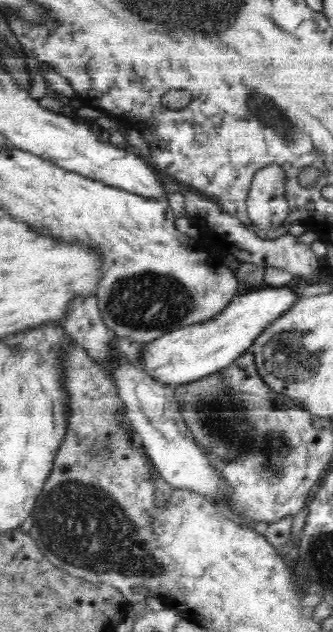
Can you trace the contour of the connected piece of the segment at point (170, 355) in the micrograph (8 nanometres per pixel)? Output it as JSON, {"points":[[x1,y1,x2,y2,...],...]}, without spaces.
{"points":[[271,286,243,295,238,294,223,311,208,320,174,329,156,340,147,341,139,352,141,370,146,371,154,380,172,386,200,380,221,371,244,352,248,352,270,322,280,318,288,308,292,308,292,304,300,300,296,287]]}

